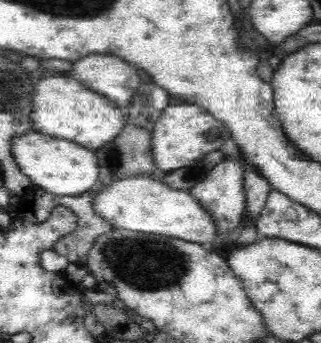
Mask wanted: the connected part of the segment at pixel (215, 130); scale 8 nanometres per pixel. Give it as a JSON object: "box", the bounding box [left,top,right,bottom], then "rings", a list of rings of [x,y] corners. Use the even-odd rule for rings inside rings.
{"box":[151,103,231,175],"rings":[[[189,103],[167,107],[151,132],[152,159],[159,175],[167,175],[181,168],[189,168],[203,155],[221,149],[225,141],[231,137],[230,131],[222,121],[215,119],[204,107],[189,105]]]}

